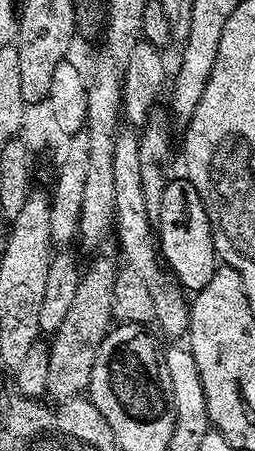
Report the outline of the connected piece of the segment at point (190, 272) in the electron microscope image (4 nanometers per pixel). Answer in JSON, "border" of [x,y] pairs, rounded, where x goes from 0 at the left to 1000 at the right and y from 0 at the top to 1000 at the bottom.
{"border":[[[733,395],[663,397],[635,430],[627,486],[620,490],[620,557],[694,630],[741,650],[765,652],[839,616],[839,599],[855,592],[855,570],[824,483],[808,475],[808,457],[761,421]]]}

